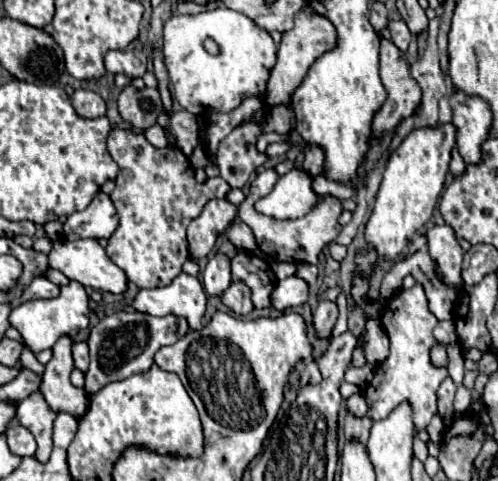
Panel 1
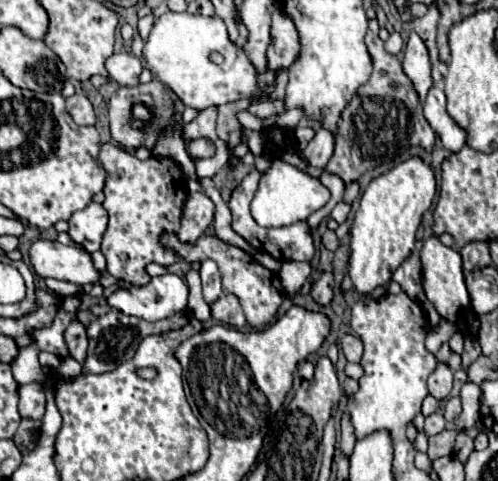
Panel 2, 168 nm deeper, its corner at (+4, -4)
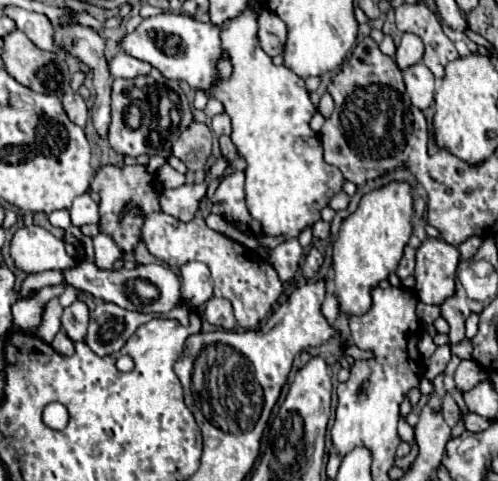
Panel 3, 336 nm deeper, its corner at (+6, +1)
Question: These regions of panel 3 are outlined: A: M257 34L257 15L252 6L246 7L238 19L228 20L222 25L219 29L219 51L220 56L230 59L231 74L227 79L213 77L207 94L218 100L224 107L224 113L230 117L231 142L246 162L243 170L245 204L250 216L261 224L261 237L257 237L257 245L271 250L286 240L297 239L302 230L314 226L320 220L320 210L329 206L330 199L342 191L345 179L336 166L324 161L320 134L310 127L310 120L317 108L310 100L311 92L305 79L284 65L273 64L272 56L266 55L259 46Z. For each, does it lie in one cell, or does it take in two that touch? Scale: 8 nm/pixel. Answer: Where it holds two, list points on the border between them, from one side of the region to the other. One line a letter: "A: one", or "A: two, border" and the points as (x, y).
A: one

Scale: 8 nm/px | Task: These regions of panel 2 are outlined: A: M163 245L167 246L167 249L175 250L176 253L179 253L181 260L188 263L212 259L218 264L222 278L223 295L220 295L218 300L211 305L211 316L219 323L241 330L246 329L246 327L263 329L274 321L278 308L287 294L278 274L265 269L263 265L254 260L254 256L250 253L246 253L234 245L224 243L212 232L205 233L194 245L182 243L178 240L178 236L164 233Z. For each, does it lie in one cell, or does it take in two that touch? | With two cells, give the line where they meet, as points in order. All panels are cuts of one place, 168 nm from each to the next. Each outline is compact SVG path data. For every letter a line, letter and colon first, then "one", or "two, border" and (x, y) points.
A: two, border (223, 294), (232, 293), (238, 299), (248, 326)

